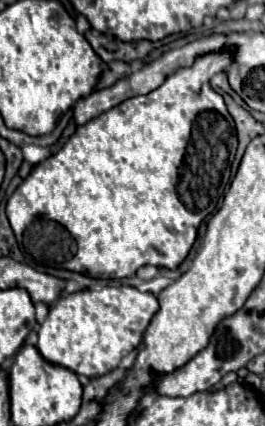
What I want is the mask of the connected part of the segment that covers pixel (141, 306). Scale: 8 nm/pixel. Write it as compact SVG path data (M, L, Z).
M104 287L100 291L78 291L62 297L38 329L38 351L42 357L84 377L102 377L118 367L120 359L142 341L142 335L158 311L158 299L136 287Z

